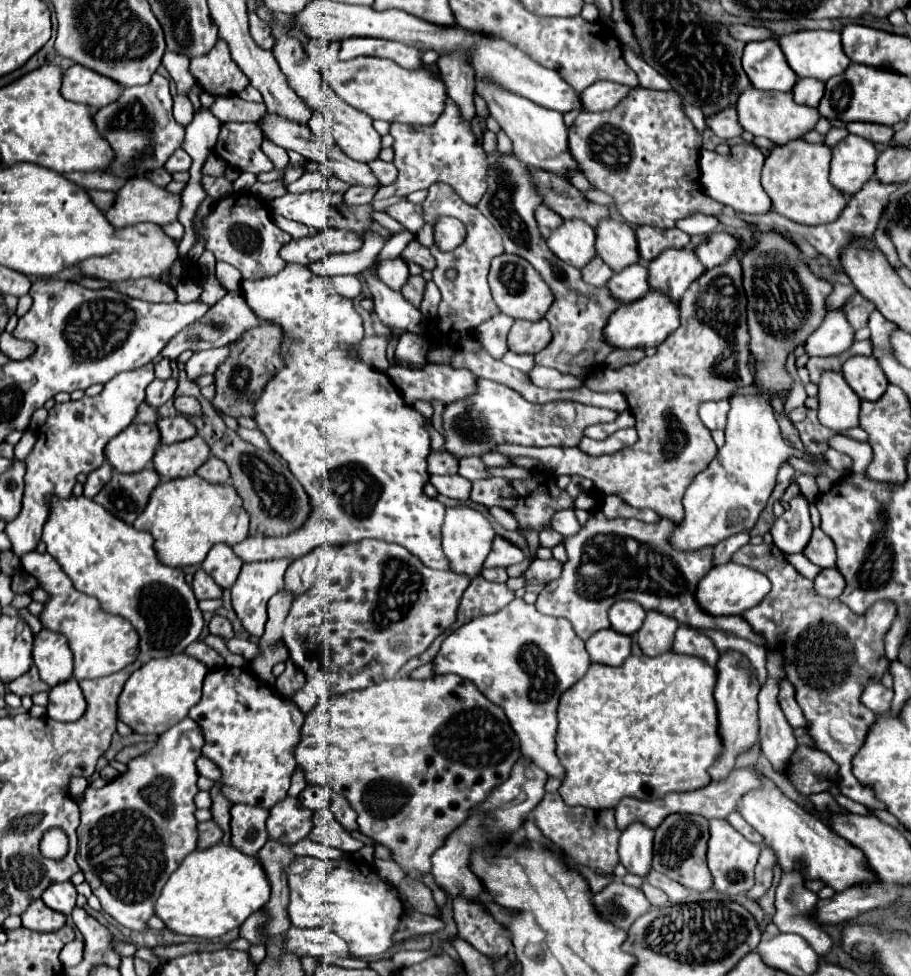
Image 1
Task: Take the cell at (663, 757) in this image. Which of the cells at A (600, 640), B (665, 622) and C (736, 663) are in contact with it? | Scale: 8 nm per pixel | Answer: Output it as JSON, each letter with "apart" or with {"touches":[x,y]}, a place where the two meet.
{"A":{"touches":[610,664]},"B":{"touches":[657,655]},"C":{"touches":[718,724]}}

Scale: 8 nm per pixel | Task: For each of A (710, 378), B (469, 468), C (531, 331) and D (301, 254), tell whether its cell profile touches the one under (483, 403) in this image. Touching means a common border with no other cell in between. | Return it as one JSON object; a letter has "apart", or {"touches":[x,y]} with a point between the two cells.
{"A":{"touches":[536,446]},"B":{"touches":[470,456]},"C":"apart","D":"apart"}

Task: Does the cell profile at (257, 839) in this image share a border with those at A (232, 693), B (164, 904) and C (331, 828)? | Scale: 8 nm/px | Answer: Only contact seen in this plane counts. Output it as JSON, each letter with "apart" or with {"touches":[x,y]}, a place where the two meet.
{"A":{"touches":[253,804]},"B":{"touches":[242,850]},"C":"apart"}

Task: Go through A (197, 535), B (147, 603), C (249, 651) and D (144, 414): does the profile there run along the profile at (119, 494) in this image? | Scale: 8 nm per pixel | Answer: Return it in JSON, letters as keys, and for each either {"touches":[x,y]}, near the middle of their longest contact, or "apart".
{"A":{"touches":[146,502]},"B":{"touches":[111,512]},"C":"apart","D":"apart"}

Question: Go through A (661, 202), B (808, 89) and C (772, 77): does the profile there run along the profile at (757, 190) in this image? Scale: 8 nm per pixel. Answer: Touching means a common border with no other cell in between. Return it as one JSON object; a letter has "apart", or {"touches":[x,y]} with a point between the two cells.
{"A":{"touches":[701,185]},"B":"apart","C":"apart"}

